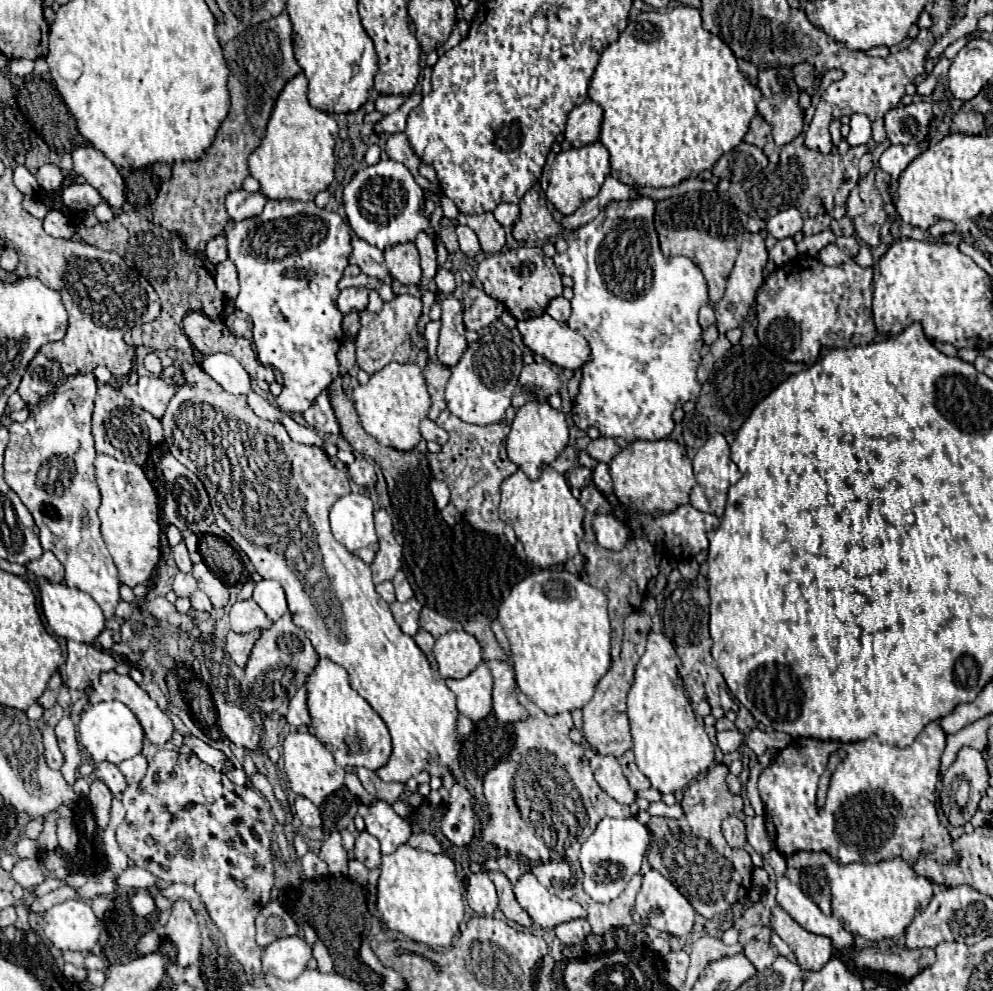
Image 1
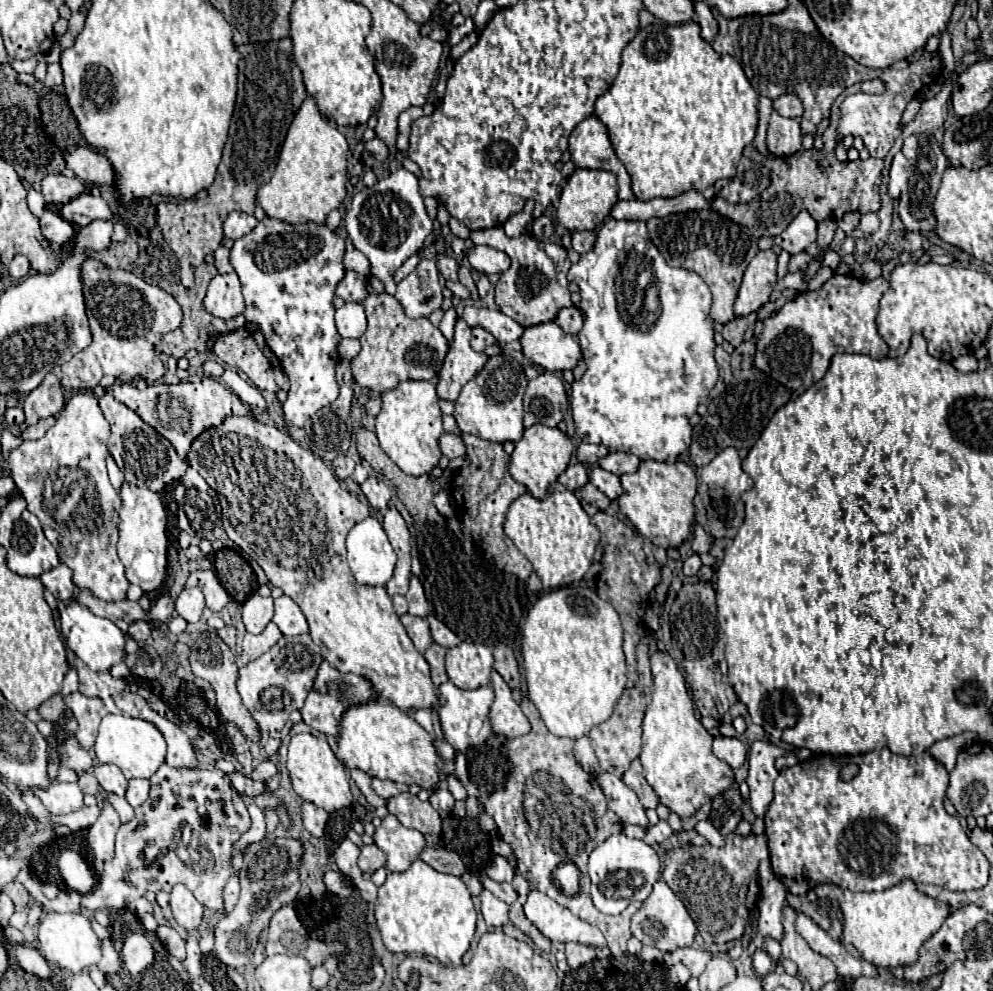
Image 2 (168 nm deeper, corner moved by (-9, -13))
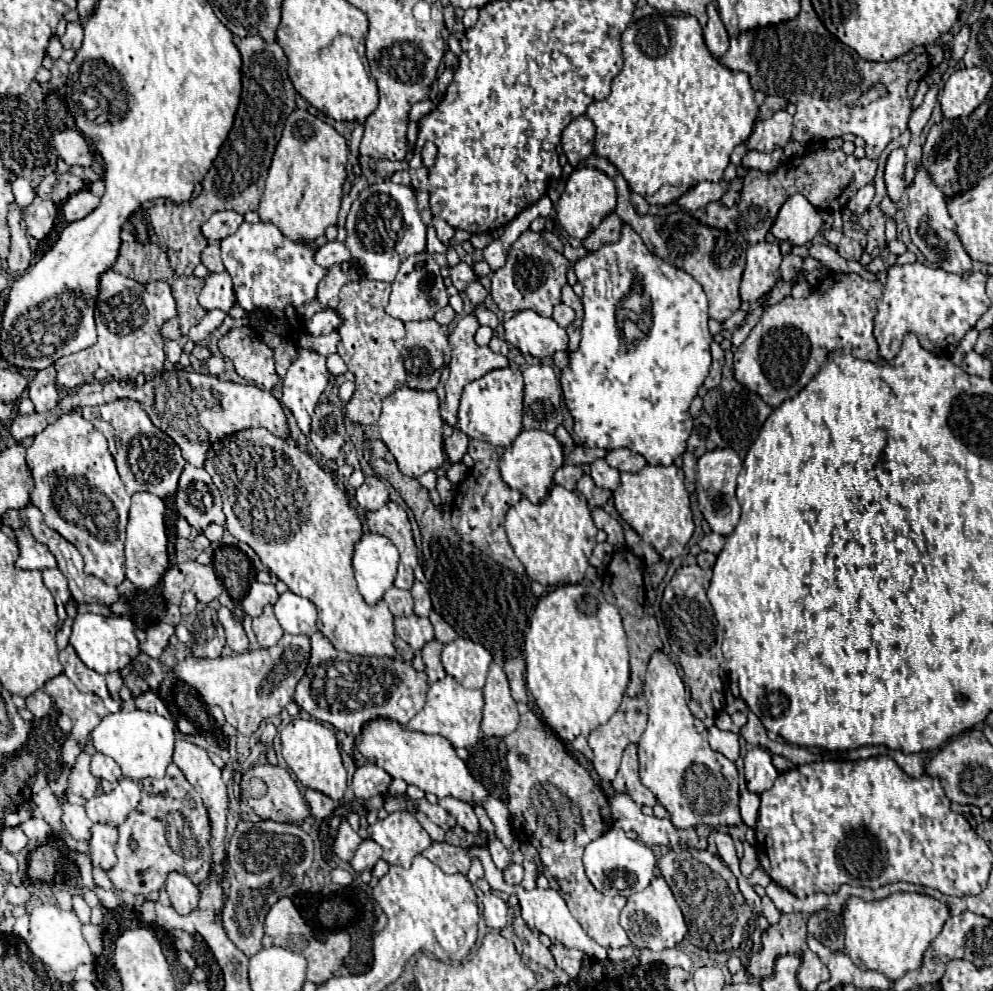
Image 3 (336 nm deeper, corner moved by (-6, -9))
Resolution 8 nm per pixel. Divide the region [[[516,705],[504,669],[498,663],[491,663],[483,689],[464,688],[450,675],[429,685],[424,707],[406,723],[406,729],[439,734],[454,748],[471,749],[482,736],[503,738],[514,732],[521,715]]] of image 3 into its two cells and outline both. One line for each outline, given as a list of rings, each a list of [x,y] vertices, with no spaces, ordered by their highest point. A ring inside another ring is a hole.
[[[491,663],[483,687],[482,736],[503,738],[519,726],[520,715],[512,698],[509,680],[498,663]]]
[[[446,675],[445,678],[429,685],[424,707],[406,723],[406,729],[426,734],[439,734],[454,748],[471,749],[482,738],[480,725],[484,704],[483,689],[464,688],[452,676]]]

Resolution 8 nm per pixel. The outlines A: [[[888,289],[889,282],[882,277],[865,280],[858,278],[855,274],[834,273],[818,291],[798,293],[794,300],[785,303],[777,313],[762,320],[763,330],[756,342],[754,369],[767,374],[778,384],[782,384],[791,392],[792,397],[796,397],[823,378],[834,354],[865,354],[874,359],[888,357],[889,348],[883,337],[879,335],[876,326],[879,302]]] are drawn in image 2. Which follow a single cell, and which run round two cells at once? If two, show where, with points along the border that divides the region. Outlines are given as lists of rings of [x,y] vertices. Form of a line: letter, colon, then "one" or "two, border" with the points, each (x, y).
A: one

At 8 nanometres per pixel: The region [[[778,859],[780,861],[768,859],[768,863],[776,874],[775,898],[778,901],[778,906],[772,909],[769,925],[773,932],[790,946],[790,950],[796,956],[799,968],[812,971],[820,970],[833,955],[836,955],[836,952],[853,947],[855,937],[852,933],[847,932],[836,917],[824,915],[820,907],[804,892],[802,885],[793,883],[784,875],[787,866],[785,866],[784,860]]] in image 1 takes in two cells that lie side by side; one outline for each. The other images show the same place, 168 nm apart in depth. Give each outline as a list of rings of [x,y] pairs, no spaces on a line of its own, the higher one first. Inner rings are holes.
[[[768,859],[776,874],[776,901],[796,923],[799,923],[816,935],[831,937],[833,947],[836,952],[842,949],[853,947],[854,936],[847,932],[842,923],[836,917],[826,916],[822,910],[810,897],[804,892],[804,887],[793,883],[784,873],[787,871],[784,860],[780,861]]]
[[[780,905],[772,909],[769,925],[773,932],[790,946],[799,968],[803,970],[820,970],[833,955],[836,955],[831,937],[810,933],[796,923]]]

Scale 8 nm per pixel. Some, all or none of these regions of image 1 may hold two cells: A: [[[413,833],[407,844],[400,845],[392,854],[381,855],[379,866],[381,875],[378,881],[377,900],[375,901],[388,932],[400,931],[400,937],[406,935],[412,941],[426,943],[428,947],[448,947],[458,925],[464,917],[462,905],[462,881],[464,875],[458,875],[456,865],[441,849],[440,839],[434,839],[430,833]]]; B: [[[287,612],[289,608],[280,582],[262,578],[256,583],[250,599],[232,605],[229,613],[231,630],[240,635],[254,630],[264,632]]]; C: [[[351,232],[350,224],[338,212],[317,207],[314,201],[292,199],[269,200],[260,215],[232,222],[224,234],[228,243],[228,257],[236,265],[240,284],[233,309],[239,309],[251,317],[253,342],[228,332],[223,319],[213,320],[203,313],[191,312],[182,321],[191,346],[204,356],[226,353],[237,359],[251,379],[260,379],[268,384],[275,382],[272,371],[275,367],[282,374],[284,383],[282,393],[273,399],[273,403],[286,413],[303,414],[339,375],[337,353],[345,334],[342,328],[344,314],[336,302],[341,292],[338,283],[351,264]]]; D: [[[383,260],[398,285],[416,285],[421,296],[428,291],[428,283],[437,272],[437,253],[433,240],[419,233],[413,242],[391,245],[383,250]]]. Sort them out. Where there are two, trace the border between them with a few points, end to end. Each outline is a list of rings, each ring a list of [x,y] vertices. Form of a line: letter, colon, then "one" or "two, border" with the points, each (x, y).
A: two, border (407, 844), (429, 852), (442, 852)
B: two, border (251, 597), (261, 610), (272, 622)
C: two, border (253, 342), (257, 358), (272, 368)
D: two, border (413, 241), (421, 269), (418, 285)

